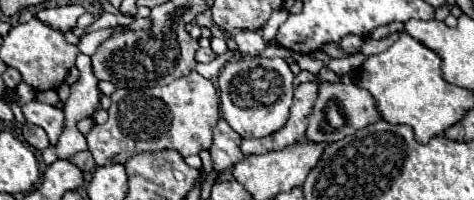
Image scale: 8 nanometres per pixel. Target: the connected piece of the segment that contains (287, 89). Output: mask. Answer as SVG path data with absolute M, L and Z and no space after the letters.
M240 57L228 61L220 71L218 85L220 85L222 117L236 133L240 133L242 139L266 137L286 125L294 91L294 73L290 71L284 59Z

